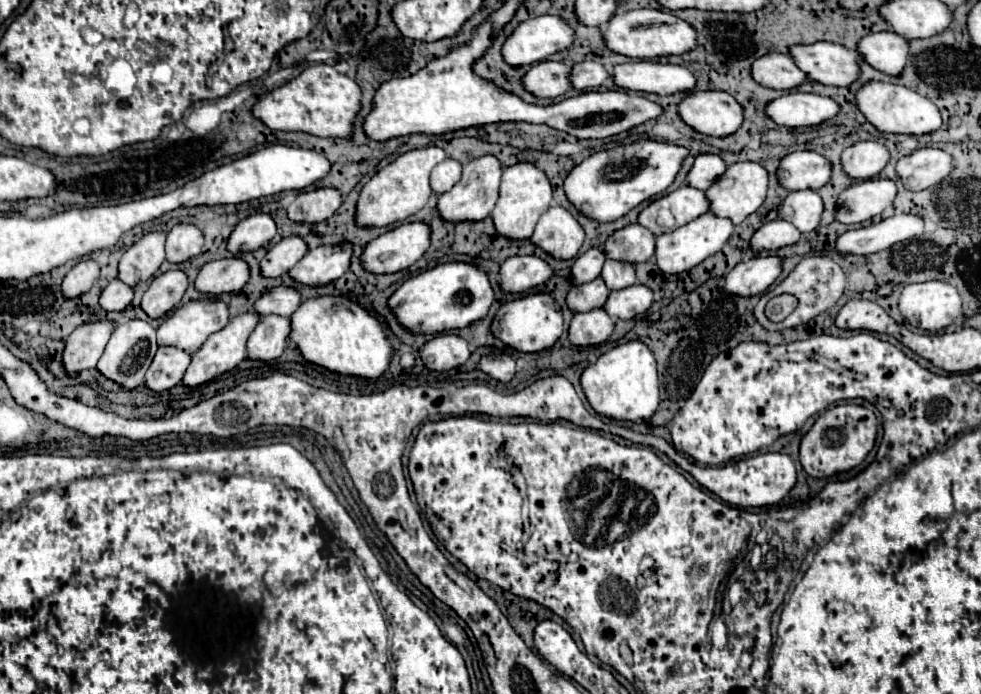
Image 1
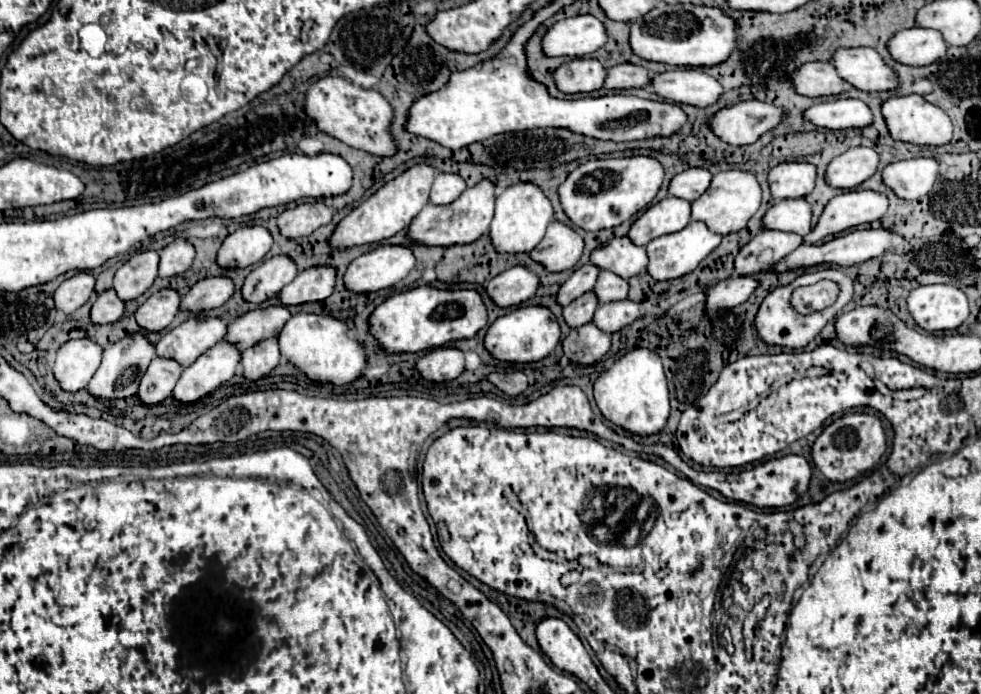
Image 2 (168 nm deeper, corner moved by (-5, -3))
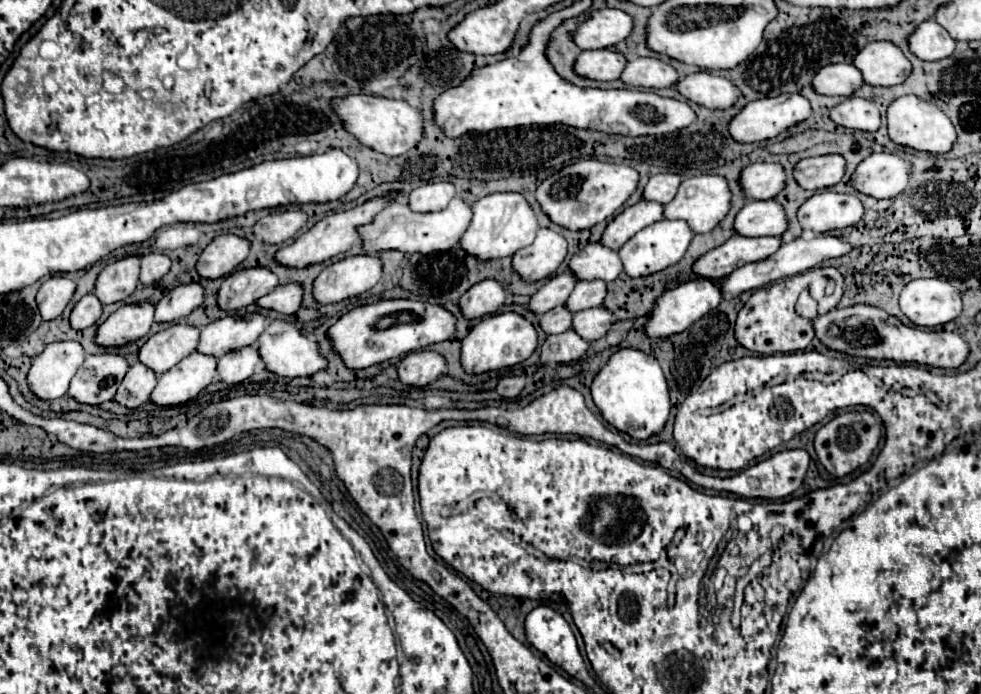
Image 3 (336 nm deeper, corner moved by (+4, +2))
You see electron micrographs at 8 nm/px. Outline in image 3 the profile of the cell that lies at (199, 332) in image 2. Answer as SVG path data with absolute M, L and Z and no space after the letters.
M173 324L163 332L153 334L139 350L139 360L153 368L153 372L163 374L189 356L199 344L201 328L187 324Z

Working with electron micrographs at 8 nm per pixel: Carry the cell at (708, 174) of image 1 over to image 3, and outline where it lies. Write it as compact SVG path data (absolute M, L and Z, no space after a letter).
M657 174L657 176L651 176L647 186L645 186L645 194L643 198L645 200L653 200L653 202L661 202L661 204L669 204L679 186L681 186L681 176L679 174Z

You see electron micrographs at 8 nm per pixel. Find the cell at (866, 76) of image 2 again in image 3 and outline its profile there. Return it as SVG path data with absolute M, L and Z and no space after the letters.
M869 42L853 56L853 66L871 86L897 86L909 76L909 60L889 42Z

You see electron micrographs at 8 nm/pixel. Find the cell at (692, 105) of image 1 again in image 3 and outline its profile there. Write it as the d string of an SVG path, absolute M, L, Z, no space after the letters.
M781 94L775 98L761 98L747 102L741 112L737 112L729 122L729 134L737 142L759 142L767 138L775 138L779 132L787 130L789 126L795 126L797 122L809 118L811 106L801 94Z

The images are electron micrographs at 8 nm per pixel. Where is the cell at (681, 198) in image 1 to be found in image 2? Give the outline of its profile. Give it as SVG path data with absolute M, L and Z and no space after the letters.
M666 197L660 203L648 207L630 227L628 235L634 245L646 245L652 239L676 233L690 223L690 203L676 197Z

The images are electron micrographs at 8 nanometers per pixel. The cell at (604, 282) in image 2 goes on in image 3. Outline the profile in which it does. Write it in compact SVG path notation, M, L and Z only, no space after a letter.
M579 280L575 290L571 292L567 304L569 310L575 314L579 310L585 308L593 308L593 306L601 306L603 300L607 296L607 284L603 280Z

